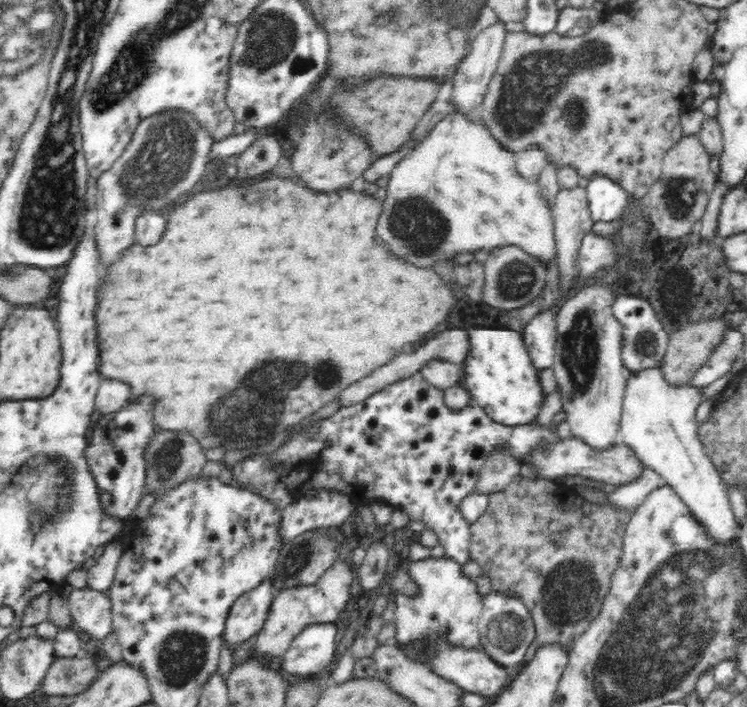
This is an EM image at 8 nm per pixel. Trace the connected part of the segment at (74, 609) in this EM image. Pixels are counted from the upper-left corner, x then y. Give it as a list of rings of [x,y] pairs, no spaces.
[[[87,587],[81,590],[73,589],[72,593],[68,596],[67,602],[74,624],[78,628],[82,628],[84,633],[87,632],[90,637],[98,640],[103,640],[113,633],[113,608],[107,593],[94,591]]]

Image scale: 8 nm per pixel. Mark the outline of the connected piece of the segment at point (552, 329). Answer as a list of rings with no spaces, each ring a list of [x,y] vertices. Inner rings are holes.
[[[555,310],[543,311],[531,318],[522,336],[533,366],[537,370],[551,368],[555,362],[557,339]]]

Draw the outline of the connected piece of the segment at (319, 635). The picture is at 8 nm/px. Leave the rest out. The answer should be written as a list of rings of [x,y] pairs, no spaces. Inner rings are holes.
[[[334,623],[312,624],[300,632],[283,654],[281,672],[295,679],[318,675],[333,661],[337,634]]]

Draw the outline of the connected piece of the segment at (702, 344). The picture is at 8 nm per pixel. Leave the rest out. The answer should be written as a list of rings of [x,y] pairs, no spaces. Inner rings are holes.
[[[718,316],[714,319],[696,321],[671,334],[666,346],[666,352],[664,352],[664,359],[658,367],[662,371],[666,382],[672,387],[690,385],[694,375],[710,359],[710,354],[714,352],[716,344],[722,340],[722,334],[728,328],[723,317]]]

